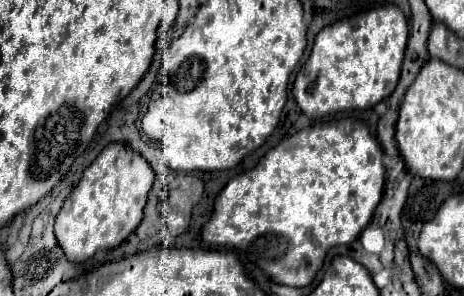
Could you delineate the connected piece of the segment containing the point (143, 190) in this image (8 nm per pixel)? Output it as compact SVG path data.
M107 144L95 162L83 172L83 178L71 190L57 214L55 236L65 256L73 262L85 262L97 250L109 250L127 240L143 218L153 180L153 168L143 156L127 144Z

